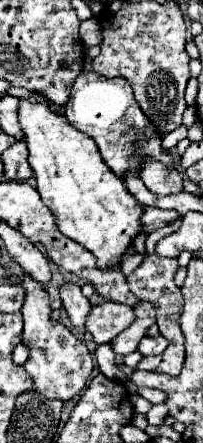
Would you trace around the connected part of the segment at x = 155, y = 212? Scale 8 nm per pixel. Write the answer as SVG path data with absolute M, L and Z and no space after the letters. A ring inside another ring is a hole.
M146 207L144 215L142 215L142 229L144 231L154 231L158 227L164 227L172 221L176 221L180 215L176 211L164 211L164 209L154 209L154 207Z

